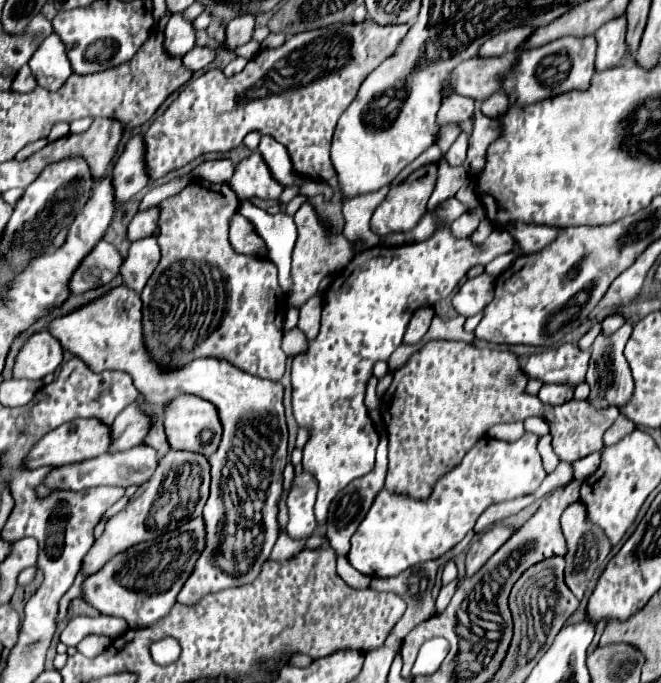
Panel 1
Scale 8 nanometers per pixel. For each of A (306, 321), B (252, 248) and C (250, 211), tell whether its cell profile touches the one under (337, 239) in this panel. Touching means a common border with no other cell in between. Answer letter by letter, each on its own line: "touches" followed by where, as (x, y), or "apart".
A: touches (308, 300)
B: apart
C: touches (290, 253)

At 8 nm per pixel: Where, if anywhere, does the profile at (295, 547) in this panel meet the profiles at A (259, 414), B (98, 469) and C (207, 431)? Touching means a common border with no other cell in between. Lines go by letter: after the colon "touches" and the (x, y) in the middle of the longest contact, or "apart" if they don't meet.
A: touches (274, 544)
B: apart
C: apart

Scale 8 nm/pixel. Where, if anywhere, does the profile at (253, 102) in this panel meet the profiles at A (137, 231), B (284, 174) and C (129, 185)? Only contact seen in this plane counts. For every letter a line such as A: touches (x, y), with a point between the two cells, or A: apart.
A: apart
B: touches (285, 148)
C: touches (145, 157)

